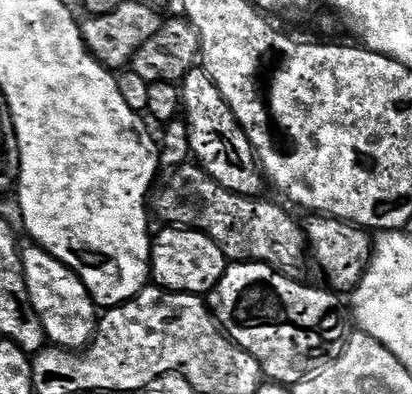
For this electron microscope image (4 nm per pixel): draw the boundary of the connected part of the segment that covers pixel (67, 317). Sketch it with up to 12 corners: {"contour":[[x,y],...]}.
{"contour":[[36,244],[22,249],[46,339],[84,350],[99,307],[77,273]]}

